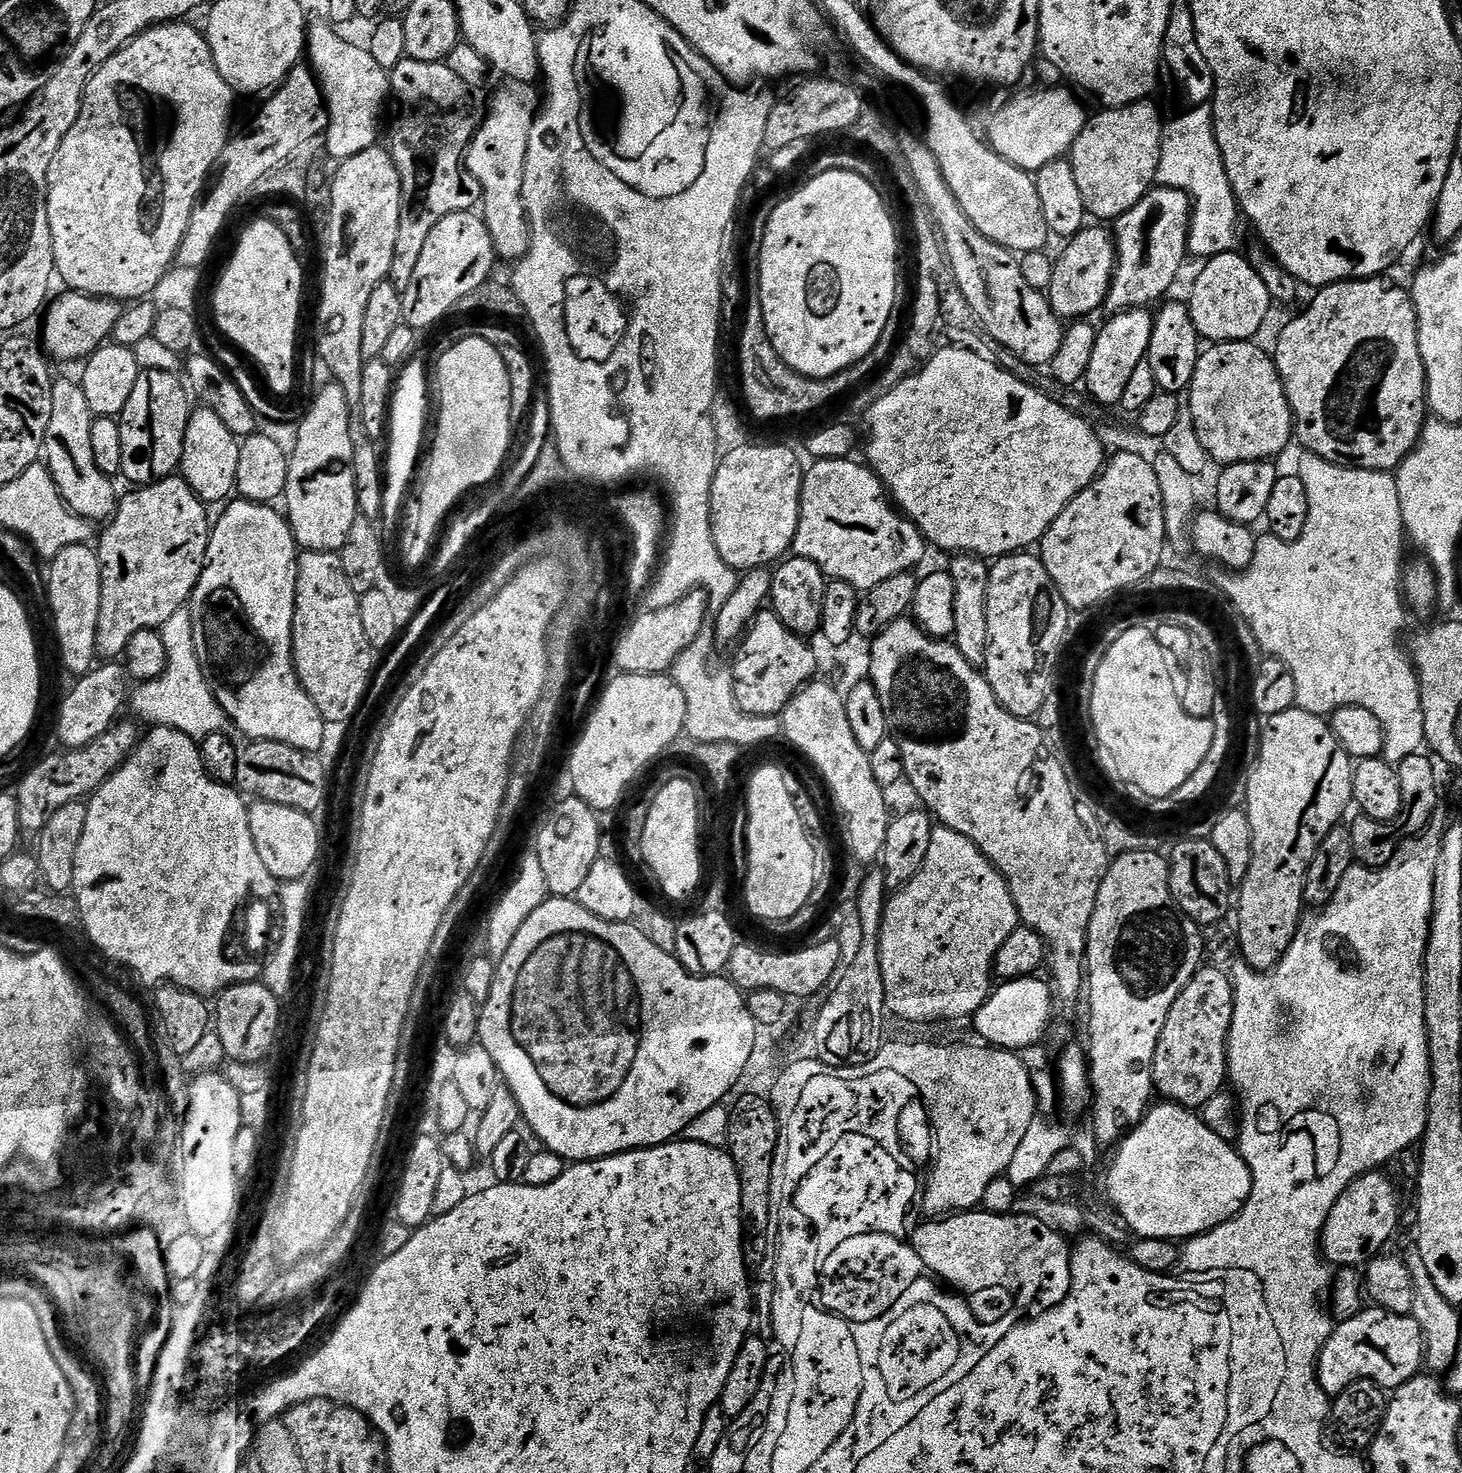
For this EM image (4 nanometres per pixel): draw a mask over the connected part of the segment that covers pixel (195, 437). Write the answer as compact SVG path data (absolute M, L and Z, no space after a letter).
M197 407L186 426L186 442L182 446L179 475L205 505L213 506L212 504L224 499L227 501L236 492L239 453L240 440L230 430L230 426L226 426L226 422L222 422L222 418L218 418L214 410Z

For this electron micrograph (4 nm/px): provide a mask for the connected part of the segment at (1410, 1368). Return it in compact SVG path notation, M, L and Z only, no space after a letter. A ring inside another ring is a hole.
M1368 1306L1354 1318L1341 1320L1333 1327L1332 1337L1320 1351L1316 1375L1320 1378L1322 1390L1328 1393L1329 1397L1335 1398L1342 1390L1346 1390L1346 1386L1350 1386L1356 1380L1372 1380L1385 1390L1401 1388L1406 1382L1421 1375L1424 1367L1424 1335L1415 1316L1403 1316L1388 1312L1385 1308Z

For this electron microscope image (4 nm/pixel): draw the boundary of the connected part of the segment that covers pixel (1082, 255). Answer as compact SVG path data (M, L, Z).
M1086 226L1077 236L1071 237L1064 248L1064 253L1055 257L1052 269L1054 278L1047 290L1048 301L1058 316L1066 322L1076 322L1081 318L1088 318L1091 312L1103 309L1108 291L1112 285L1112 278L1116 275L1116 257L1118 244L1113 233L1107 227Z

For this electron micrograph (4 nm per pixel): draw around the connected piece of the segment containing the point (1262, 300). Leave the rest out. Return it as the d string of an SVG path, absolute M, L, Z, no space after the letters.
M1239 251L1224 252L1213 256L1200 272L1192 288L1190 311L1196 333L1208 342L1230 340L1251 341L1268 320L1268 311L1274 308L1272 292L1262 282L1254 266Z

